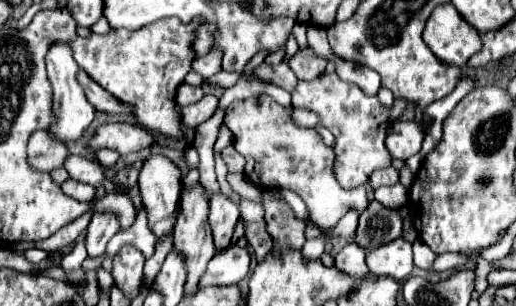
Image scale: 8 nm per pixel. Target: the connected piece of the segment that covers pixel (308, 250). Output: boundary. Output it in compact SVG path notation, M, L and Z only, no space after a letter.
M317 237L315 241L305 241L301 253L305 255L305 259L319 259L323 255L323 247L325 247L325 241L329 237Z

